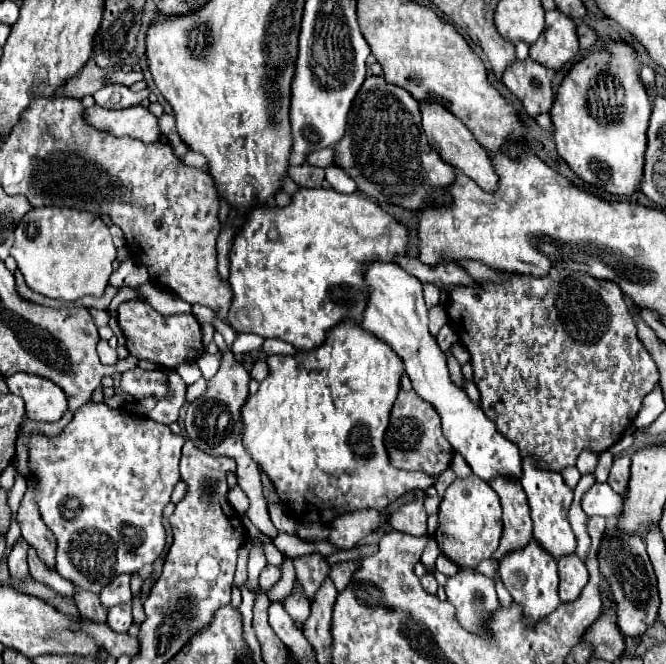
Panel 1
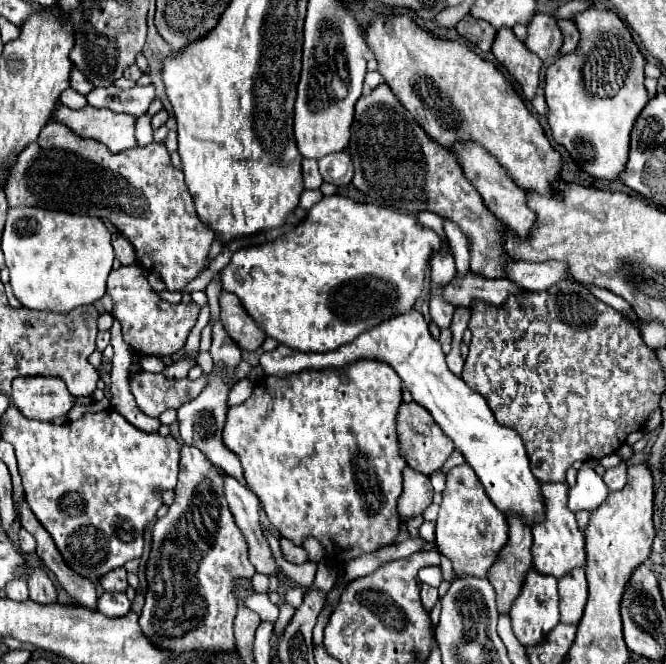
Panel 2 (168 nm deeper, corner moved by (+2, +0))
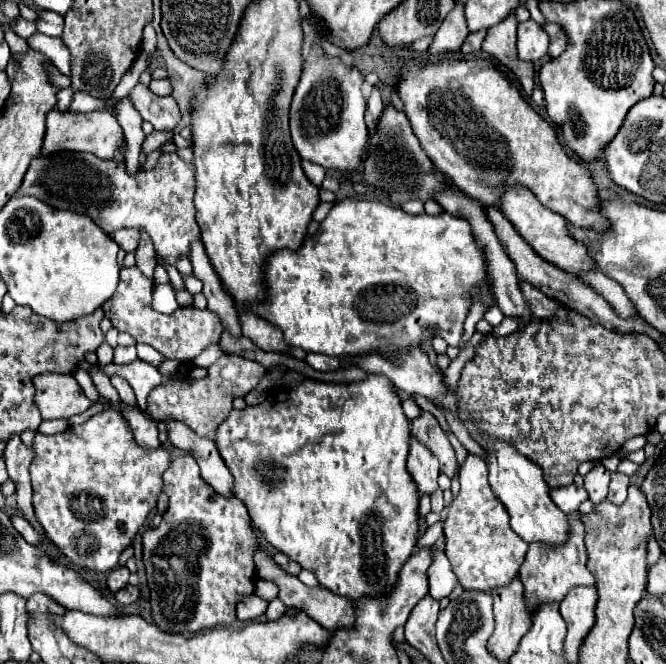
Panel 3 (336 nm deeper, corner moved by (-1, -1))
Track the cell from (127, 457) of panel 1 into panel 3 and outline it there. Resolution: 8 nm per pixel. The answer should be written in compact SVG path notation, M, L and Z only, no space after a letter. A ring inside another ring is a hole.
M112 408L54 436L38 432L34 438L34 450L36 456L30 466L34 490L32 504L46 538L54 542L76 566L96 572L112 570L118 564L120 552L132 544L150 510L156 506L164 486L162 474L170 466L168 452L162 446L158 450L144 450L138 446L132 432L126 428L124 418Z

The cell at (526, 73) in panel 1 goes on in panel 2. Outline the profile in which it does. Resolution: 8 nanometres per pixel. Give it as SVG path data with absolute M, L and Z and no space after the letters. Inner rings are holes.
M511 29L497 31L497 39L493 43L493 55L521 85L525 99L531 101L539 87L539 73L543 61L537 55L529 53L529 49L525 49L525 45L513 35Z

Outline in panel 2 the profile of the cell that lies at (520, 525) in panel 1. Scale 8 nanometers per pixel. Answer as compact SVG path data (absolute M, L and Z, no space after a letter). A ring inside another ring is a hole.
M507 515L509 523L509 541L501 549L495 565L489 569L487 579L495 587L497 593L497 609L499 613L507 613L513 605L523 577L531 567L531 527L519 515Z

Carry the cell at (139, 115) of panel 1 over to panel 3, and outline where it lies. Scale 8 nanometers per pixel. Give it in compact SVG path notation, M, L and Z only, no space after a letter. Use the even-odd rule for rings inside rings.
M50 110L46 118L46 136L40 156L50 156L56 152L92 152L98 158L110 160L116 150L120 150L124 142L124 132L116 120L116 116L108 110L88 112L88 114L72 114Z

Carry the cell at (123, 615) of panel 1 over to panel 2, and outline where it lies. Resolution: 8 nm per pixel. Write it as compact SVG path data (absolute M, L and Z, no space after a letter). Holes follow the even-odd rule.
M103 593L99 597L97 609L107 617L125 617L125 613L131 609L131 603L125 593Z

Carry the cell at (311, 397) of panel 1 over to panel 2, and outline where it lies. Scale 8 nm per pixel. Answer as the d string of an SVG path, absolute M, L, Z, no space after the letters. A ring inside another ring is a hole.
M361 359L361 361L349 363L341 369L307 369L307 371L299 371L299 373L285 375L285 377L269 375L261 383L255 385L253 395L245 403L235 405L227 411L223 443L227 449L231 449L235 455L239 455L245 479L249 483L251 491L261 499L261 505L263 505L271 525L283 537L291 539L295 545L301 545L303 537L309 537L309 535L317 537L323 543L327 557L341 565L349 559L359 557L361 553L375 551L381 545L391 545L399 533L401 519L397 515L397 499L403 491L403 469L405 469L405 461L399 455L399 445L397 445L397 435L395 435L395 415L397 415L399 405L401 405L401 377L397 377L397 373L393 373L391 365L385 365L385 363L373 361L373 359Z

